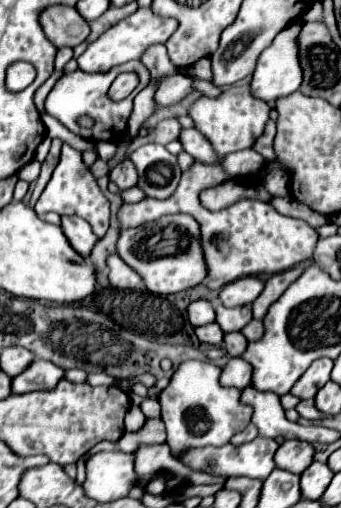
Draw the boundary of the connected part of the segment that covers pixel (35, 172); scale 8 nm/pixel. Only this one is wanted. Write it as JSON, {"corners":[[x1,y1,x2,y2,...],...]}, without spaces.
{"corners":[[33,159,31,163,27,163,27,167,19,169,17,177,23,179,23,181,27,181,27,183,31,183,31,181,35,181,39,177,39,167,41,167,41,163,37,159]]}

